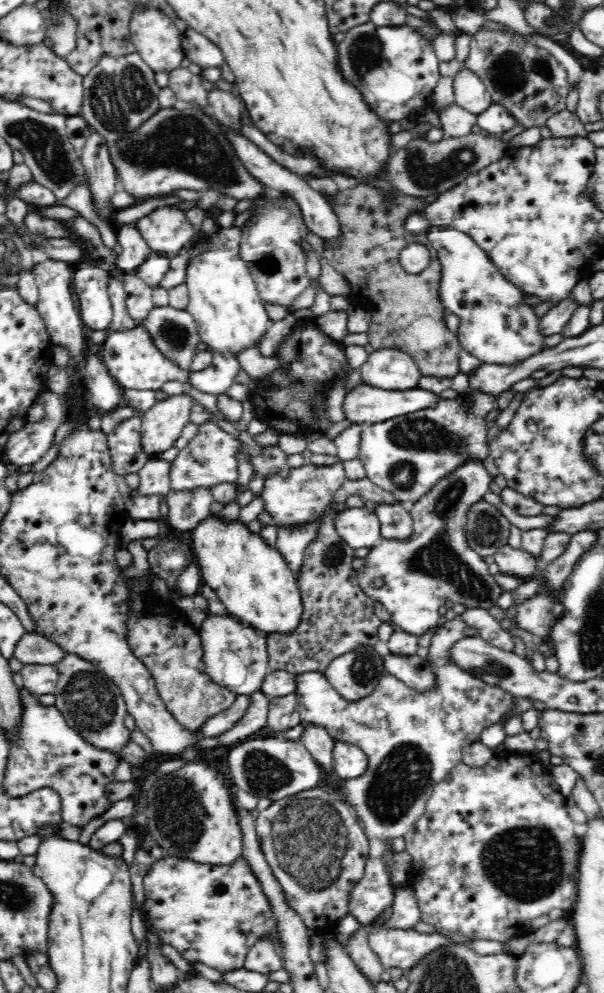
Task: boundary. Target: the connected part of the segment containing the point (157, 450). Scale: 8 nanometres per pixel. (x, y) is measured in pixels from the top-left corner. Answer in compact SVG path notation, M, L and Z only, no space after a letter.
M184 392L156 401L152 408L142 413L142 449L149 459L158 459L160 453L174 446L184 426L190 423L190 408L192 397Z

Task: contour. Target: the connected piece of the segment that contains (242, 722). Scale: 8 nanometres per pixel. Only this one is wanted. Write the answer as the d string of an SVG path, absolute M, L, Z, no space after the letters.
M261 691L254 692L249 696L250 701L246 714L228 732L224 732L220 736L214 736L219 739L220 745L231 747L250 736L250 734L254 734L254 732L258 732L261 728L267 726L269 698Z

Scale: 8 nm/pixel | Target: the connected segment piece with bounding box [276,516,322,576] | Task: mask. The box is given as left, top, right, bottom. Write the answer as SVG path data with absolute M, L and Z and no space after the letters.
M321 517L304 524L304 526L292 526L277 530L276 549L285 558L295 576L298 575L302 564L304 564L306 547L317 535Z

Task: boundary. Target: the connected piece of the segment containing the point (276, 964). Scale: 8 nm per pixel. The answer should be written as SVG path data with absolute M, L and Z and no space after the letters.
M268 935L258 939L245 958L246 969L268 975L283 968L280 948Z

